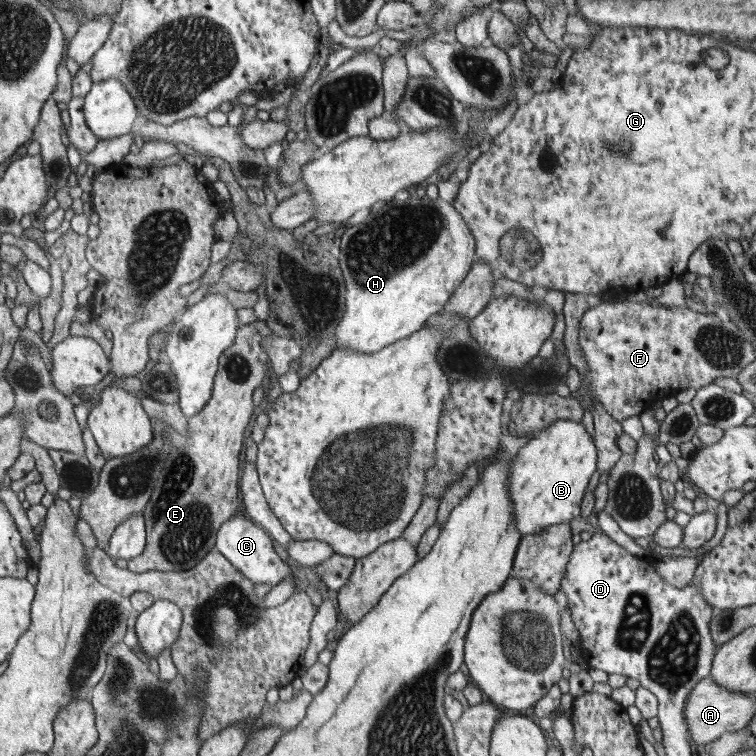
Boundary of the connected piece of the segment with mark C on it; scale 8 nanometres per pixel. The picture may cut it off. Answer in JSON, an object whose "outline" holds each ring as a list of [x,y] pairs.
{"outline":[[[239,515],[230,518],[221,526],[217,533],[217,549],[227,559],[230,560],[252,582],[258,584],[270,584],[276,586],[279,582],[285,581],[292,572],[290,566],[276,554],[269,534],[264,534],[265,530],[252,522],[247,516]]]}

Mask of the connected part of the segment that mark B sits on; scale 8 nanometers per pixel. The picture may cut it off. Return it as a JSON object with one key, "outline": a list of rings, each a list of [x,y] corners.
{"outline":[[[557,421],[553,425],[548,426],[545,430],[541,430],[533,440],[530,440],[524,448],[516,453],[516,456],[512,459],[513,465],[509,466],[509,484],[510,494],[513,495],[514,500],[514,514],[517,515],[518,527],[517,530],[521,532],[522,536],[541,534],[545,529],[549,529],[549,526],[569,523],[574,517],[580,515],[580,505],[582,505],[582,499],[584,499],[585,490],[589,484],[590,478],[596,471],[596,448],[593,439],[588,436],[582,422],[571,421]]]}

